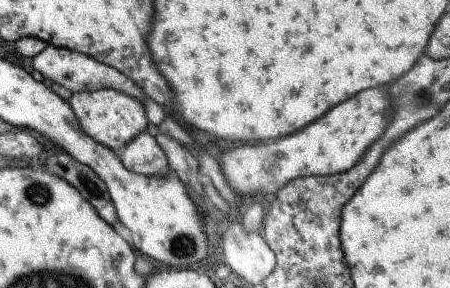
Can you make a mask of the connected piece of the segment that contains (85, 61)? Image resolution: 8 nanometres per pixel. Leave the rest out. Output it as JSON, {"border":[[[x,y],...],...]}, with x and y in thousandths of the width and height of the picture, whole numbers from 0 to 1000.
{"border":[[[118,156],[102,163],[84,181],[69,208],[71,236],[87,247],[96,271],[107,271],[118,285],[122,306],[138,323],[176,323],[180,316],[213,316],[220,309],[251,309],[282,333],[302,340],[316,361],[324,326],[276,257],[249,240],[236,222],[209,212],[200,194],[173,184],[147,167],[127,167]]]}

